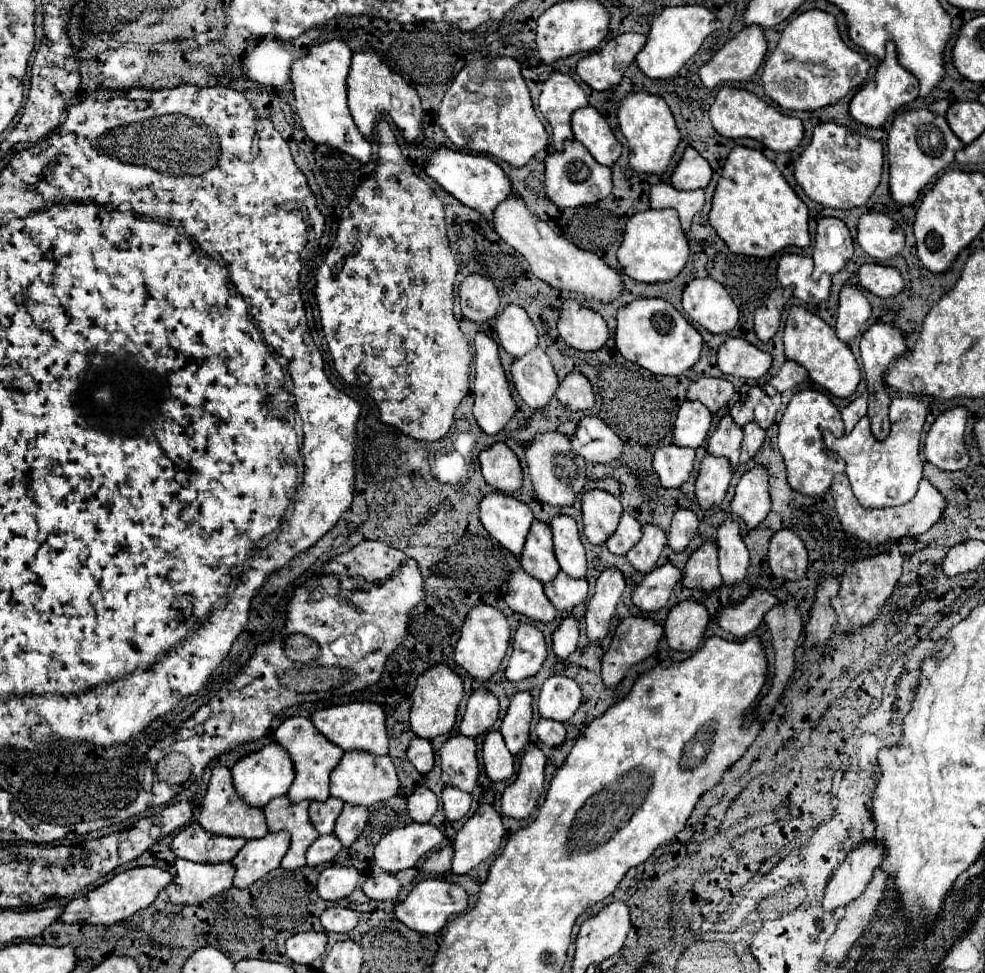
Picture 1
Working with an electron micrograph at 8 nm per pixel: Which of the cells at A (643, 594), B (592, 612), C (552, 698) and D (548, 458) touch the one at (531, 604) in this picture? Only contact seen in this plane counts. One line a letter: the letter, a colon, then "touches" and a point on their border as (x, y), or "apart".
A: apart
B: apart
C: apart
D: apart

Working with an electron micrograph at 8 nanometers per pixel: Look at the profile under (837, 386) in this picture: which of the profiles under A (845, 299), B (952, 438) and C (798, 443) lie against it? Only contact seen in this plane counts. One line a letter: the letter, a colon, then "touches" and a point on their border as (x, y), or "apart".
A: touches (838, 336)
B: apart
C: touches (824, 390)

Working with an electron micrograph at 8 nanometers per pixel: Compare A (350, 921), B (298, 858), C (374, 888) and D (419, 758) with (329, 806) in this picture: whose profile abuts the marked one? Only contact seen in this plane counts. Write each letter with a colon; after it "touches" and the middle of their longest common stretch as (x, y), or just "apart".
A: apart
B: touches (310, 820)
C: apart
D: apart

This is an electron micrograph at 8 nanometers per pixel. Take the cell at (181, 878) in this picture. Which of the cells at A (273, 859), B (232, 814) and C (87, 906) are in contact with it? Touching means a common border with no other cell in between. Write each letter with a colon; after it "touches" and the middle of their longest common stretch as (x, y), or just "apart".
A: touches (234, 873)
B: apart
C: touches (170, 882)

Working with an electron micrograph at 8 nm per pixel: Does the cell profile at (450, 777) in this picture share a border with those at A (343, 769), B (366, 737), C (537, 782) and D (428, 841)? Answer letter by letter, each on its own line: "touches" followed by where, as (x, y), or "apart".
A: apart
B: apart
C: apart
D: apart

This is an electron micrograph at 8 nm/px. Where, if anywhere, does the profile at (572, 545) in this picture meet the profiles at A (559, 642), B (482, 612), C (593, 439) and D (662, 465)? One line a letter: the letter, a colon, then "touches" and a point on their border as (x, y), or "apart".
A: apart
B: apart
C: apart
D: apart

